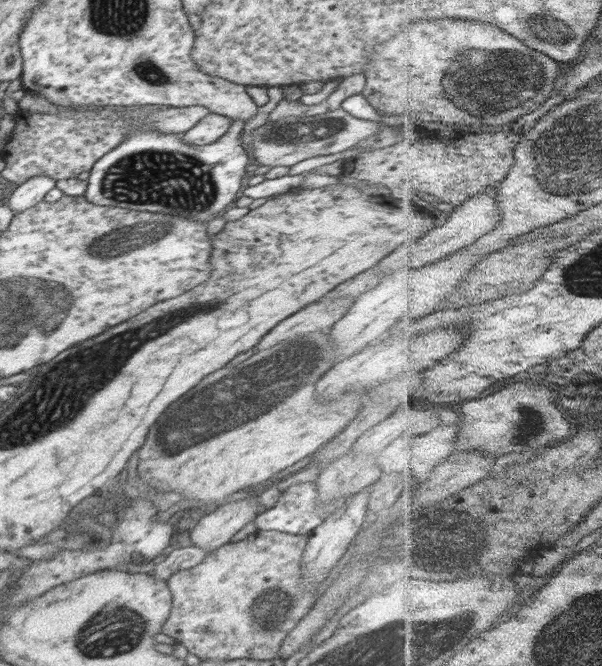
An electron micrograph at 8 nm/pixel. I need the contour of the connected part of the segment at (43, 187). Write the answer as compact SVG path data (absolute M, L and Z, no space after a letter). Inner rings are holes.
M33 176L19 184L8 200L14 214L22 212L43 200L47 192L56 187L56 181L47 176Z

